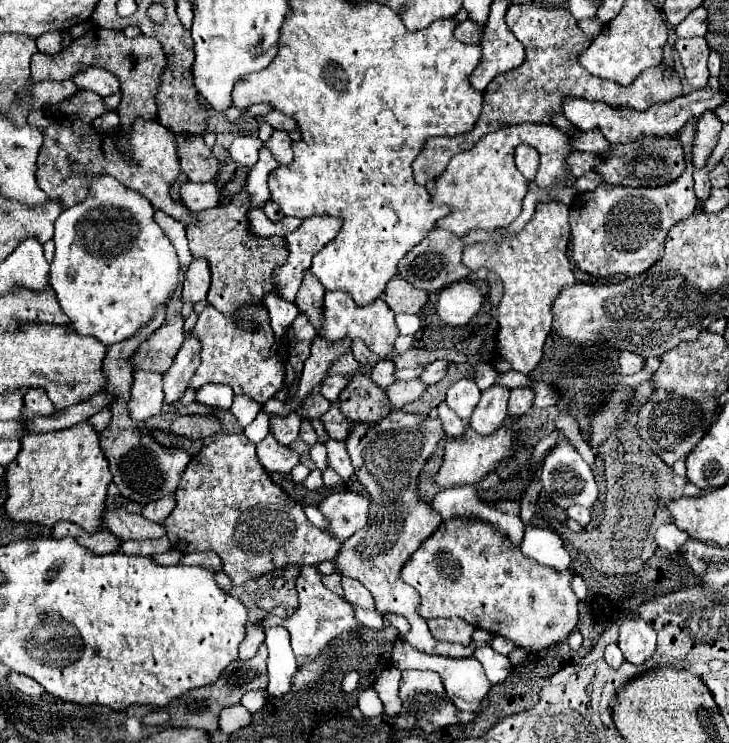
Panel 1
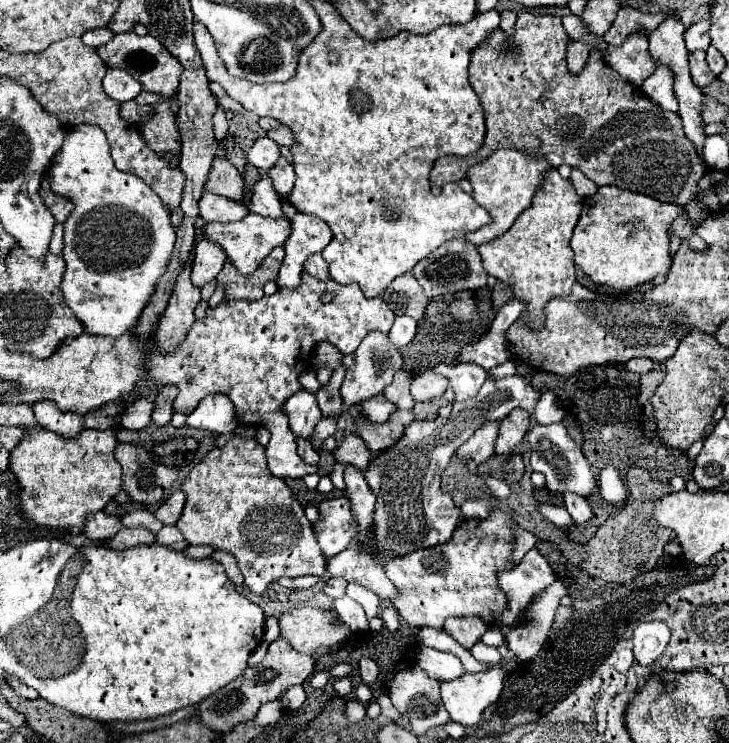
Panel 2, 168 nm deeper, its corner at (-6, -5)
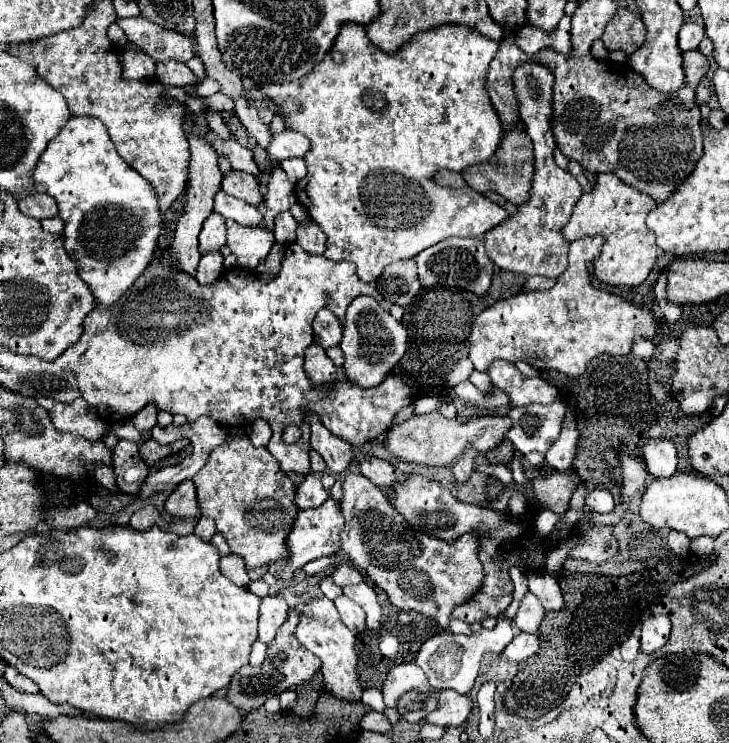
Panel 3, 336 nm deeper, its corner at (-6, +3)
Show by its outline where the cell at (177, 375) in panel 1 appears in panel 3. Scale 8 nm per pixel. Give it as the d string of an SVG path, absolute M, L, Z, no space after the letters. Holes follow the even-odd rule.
M147 403L137 415L133 415L131 421L133 421L135 427L143 433L143 431L149 431L151 427L157 425L157 413L159 413L157 405L155 405L155 403Z

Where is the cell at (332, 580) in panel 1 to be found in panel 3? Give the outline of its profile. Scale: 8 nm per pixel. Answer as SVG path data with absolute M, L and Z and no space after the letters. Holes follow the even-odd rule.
M341 563L333 573L331 573L331 579L339 585L339 587L345 587L345 585L355 585L355 583L361 583L363 581L363 575L357 567L353 567L351 563Z

